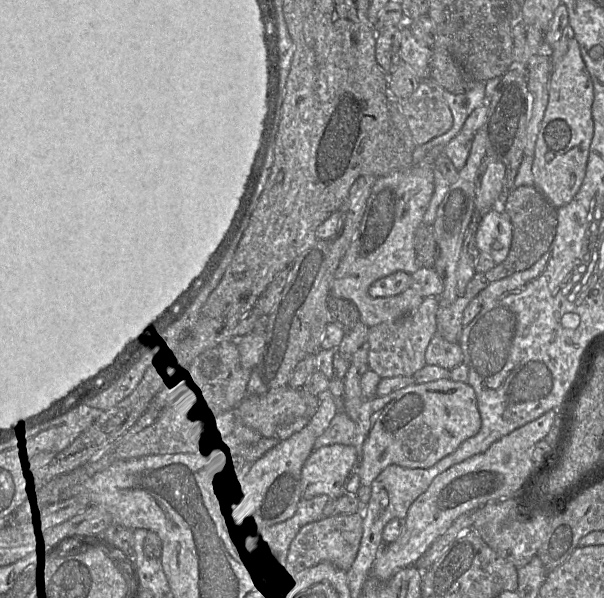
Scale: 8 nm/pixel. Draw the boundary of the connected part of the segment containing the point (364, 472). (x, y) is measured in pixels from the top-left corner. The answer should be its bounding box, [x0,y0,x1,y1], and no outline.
[357,379,482,486]

